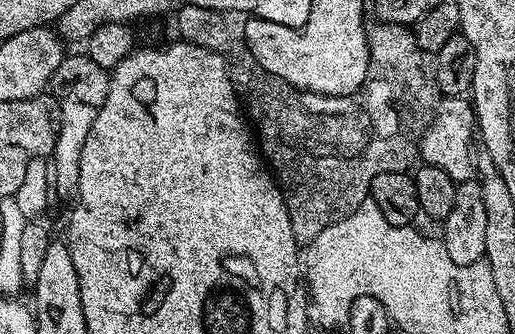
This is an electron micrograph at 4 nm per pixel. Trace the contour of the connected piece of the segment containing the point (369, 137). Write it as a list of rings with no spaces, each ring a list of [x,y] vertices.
[[[376,22],[373,25],[367,29],[368,73],[360,89],[348,95],[346,136],[342,136],[342,132],[338,136],[338,126],[332,124],[332,138],[328,138],[326,118],[318,118],[318,112],[290,112],[290,100],[242,101],[247,119],[254,125],[259,151],[267,167],[274,173],[280,191],[284,193],[286,210],[290,214],[290,230],[294,230],[297,245],[312,244],[314,238],[326,230],[326,226],[358,210],[358,206],[369,199],[372,180],[378,178],[378,174],[408,172],[417,163],[420,139],[430,126],[436,106],[442,99],[433,57],[424,52],[422,46],[418,46],[415,31],[403,24]]]

